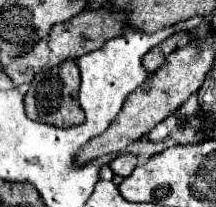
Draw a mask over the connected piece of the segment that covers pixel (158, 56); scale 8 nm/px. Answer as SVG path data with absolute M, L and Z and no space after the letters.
M167 39L167 41L163 41L161 45L153 47L153 49L151 49L149 53L145 53L145 57L141 59L141 61L143 61L143 65L145 65L145 69L147 69L149 73L157 71L157 69L163 65L165 57L167 57L175 47L177 47L177 45L175 45L175 43L171 43L171 39Z

